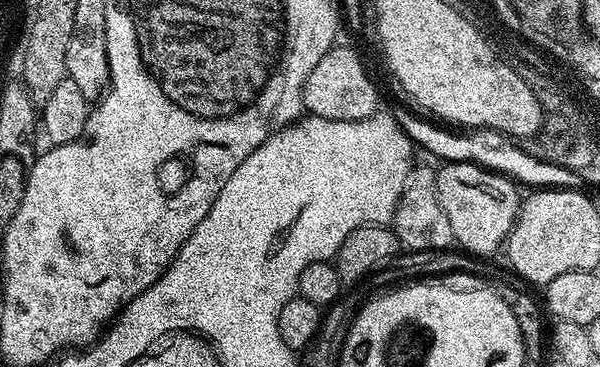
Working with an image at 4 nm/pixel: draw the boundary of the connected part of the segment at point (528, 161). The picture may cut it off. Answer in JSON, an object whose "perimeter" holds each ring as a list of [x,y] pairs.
{"perimeter":[[[400,107],[392,113],[411,142],[426,149],[430,154],[442,159],[443,162],[470,162],[484,167],[486,170],[497,171],[517,182],[524,182],[538,189],[578,189],[583,186],[581,177],[571,169],[562,165],[544,162],[507,140],[501,132],[462,133],[458,135],[428,122]]]}

